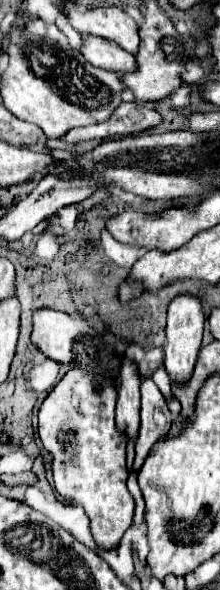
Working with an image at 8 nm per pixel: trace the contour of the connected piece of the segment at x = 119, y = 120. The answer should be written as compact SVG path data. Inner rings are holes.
M123 102L109 120L101 124L91 124L83 128L71 130L63 140L67 142L83 142L83 140L107 140L117 136L131 136L155 128L163 122L161 114L147 104L141 102Z

